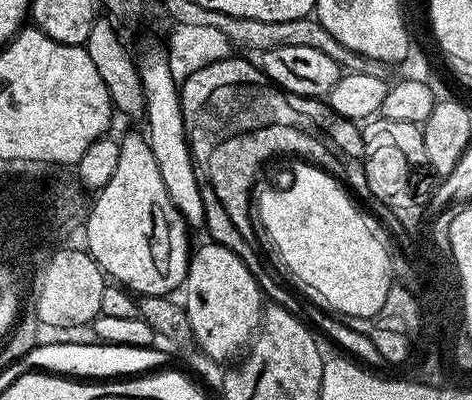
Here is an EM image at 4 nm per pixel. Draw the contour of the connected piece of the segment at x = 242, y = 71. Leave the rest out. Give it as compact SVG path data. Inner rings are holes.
M227 58L212 62L196 71L187 80L181 81L180 99L184 126L188 126L186 138L192 138L190 153L198 154L200 160L206 159L210 144L214 142L212 120L216 120L216 138L242 128L255 128L259 124L270 124L278 121L283 124L312 124L312 133L320 137L333 152L337 152L346 161L348 178L345 183L354 192L364 186L366 171L362 165L364 142L362 129L357 123L332 110L325 99L313 96L301 96L287 92L275 84L257 63L249 64L246 60ZM220 96L220 98L214 98Z

